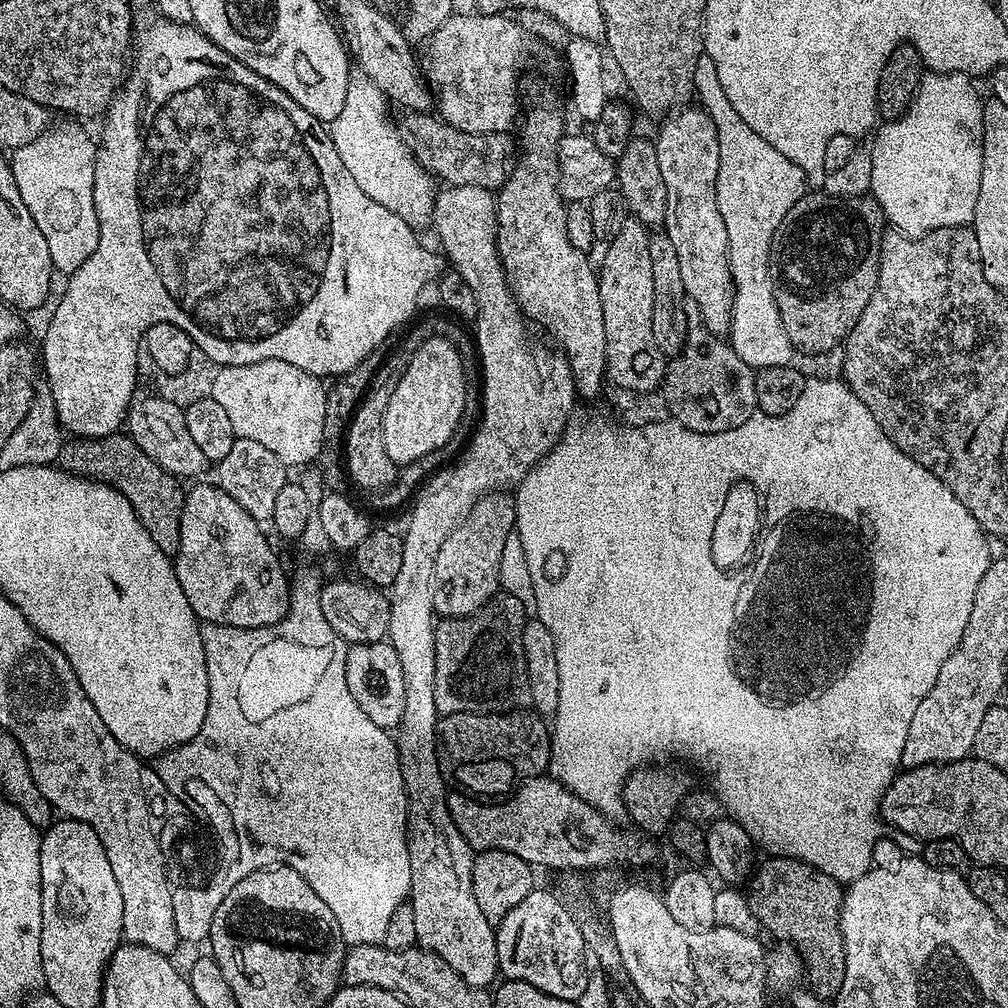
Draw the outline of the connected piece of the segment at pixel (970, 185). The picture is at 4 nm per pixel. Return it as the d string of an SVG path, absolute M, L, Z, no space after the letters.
M932 72L925 75L920 81L920 89L916 91L916 97L912 99L908 111L897 120L881 123L875 129L876 141L870 145L872 153L870 195L880 203L887 223L895 231L904 232L907 236L924 236L933 228L962 228L971 225L978 206L978 186L982 183L982 114L984 113L984 100L976 93L976 88L972 84L975 83L962 72Z

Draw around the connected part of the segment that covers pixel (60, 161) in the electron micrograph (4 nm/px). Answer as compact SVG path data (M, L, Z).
M41 131L30 142L11 153L10 163L18 194L34 218L46 246L50 246L52 267L70 274L94 254L98 246L98 214L94 210L94 166L97 145L84 132Z

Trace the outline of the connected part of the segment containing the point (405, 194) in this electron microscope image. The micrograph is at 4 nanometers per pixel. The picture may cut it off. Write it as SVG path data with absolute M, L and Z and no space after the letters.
M353 71L348 78L346 106L342 106L342 114L338 114L338 118L330 121L332 141L342 158L342 166L350 170L350 178L358 182L358 187L370 194L378 206L386 206L390 214L402 218L413 230L421 230L426 225L429 227L435 219L437 181L418 159L405 133L403 136L388 121L388 107L387 95L367 73Z

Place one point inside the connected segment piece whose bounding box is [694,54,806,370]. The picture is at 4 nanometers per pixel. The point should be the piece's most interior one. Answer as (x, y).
(756, 186)

